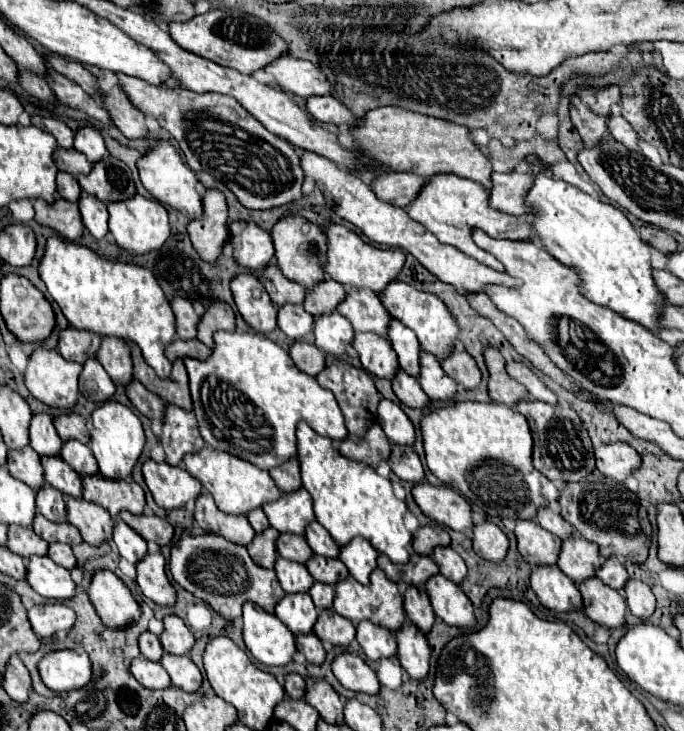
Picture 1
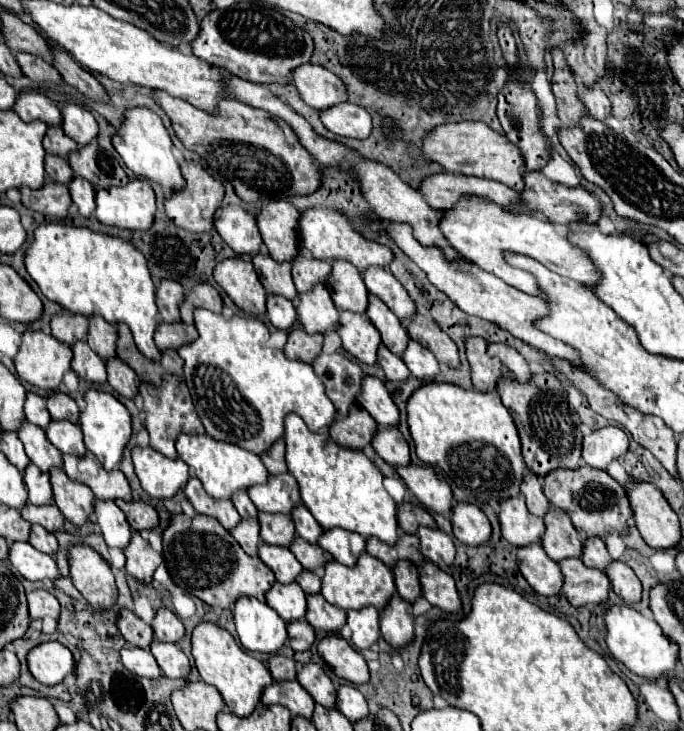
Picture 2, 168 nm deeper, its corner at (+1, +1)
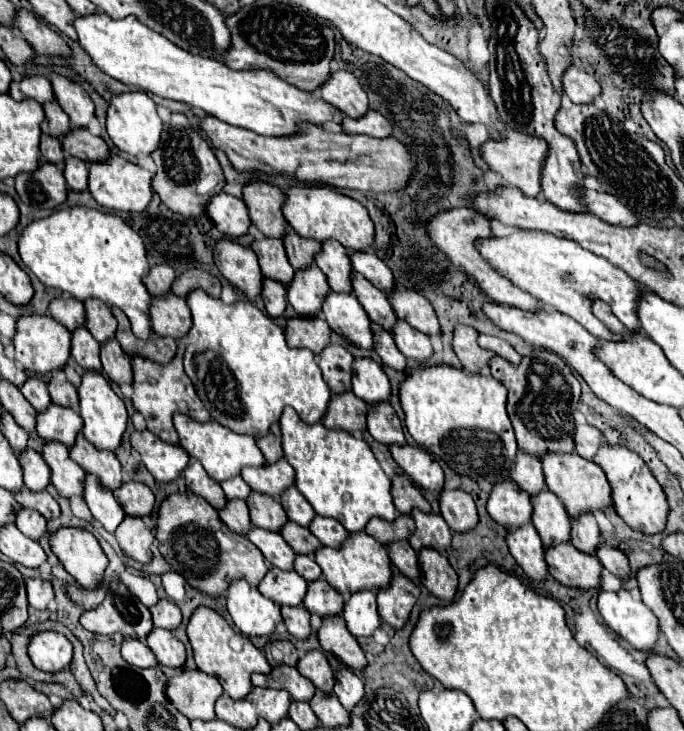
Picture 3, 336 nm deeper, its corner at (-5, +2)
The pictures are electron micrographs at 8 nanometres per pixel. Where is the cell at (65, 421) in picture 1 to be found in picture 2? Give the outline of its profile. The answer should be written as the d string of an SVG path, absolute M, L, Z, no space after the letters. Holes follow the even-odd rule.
M57 391L55 395L51 395L47 399L47 409L49 409L53 421L63 421L65 419L65 421L71 421L71 423L79 425L79 413L81 411L69 395Z

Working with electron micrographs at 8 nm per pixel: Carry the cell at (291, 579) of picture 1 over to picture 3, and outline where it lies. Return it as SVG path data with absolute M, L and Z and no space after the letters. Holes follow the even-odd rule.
M251 526L247 532L247 538L263 552L265 560L271 566L277 566L283 570L293 570L295 552L289 548L289 544L283 540L283 536L279 532L269 532L269 530Z

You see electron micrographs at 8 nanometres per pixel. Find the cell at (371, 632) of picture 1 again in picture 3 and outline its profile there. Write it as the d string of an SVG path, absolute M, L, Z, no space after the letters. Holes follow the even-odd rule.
M361 590L361 592L351 594L343 606L345 624L355 638L371 636L381 624L379 614L377 614L375 596L377 596L377 592Z

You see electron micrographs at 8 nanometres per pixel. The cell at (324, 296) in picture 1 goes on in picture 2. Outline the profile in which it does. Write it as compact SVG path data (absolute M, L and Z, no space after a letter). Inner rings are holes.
M299 255L293 263L293 281L299 293L311 291L315 285L325 285L331 275L331 265L325 261L313 261L307 255Z

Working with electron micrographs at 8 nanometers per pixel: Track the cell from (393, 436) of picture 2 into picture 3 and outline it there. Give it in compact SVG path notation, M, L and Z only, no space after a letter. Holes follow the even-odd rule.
M389 402L373 404L367 412L367 430L381 444L405 444L401 422Z

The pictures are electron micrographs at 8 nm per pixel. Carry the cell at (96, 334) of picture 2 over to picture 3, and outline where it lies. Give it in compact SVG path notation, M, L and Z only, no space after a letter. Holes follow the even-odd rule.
M87 300L85 304L85 328L93 334L97 342L105 342L107 338L115 336L117 320L113 318L107 304L101 300Z

